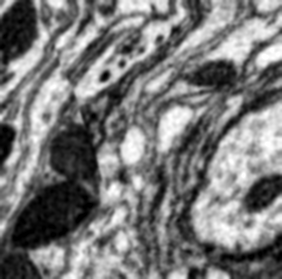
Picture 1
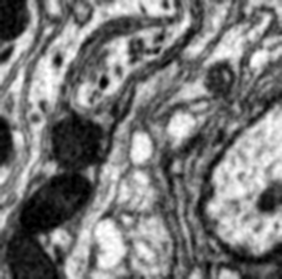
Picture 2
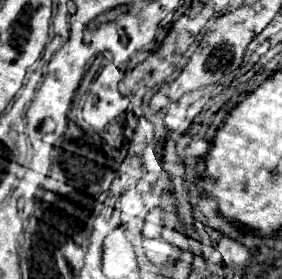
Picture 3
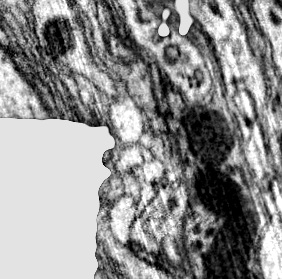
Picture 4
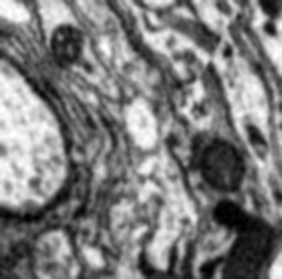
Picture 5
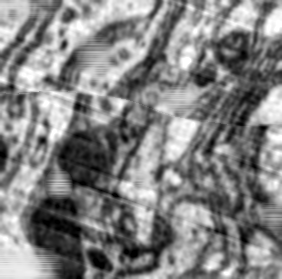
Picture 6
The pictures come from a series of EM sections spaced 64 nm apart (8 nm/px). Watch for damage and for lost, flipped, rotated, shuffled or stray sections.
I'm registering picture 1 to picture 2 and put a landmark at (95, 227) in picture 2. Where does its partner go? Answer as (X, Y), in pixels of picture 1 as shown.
(96, 248)

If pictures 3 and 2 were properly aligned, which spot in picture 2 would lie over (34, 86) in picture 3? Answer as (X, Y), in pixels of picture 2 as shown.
(28, 68)

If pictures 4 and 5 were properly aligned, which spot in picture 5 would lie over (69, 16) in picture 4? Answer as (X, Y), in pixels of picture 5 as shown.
(81, 30)

